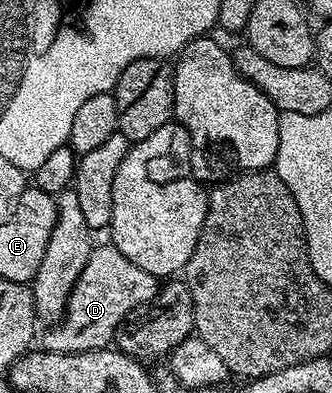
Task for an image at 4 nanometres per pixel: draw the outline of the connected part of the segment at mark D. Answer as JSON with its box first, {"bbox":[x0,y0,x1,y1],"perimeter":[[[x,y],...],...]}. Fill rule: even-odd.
{"bbox":[40,246,158,353],"perimeter":[[[94,246],[91,257],[87,257],[87,265],[83,265],[83,273],[79,273],[79,281],[75,281],[75,287],[71,289],[64,315],[48,328],[49,332],[45,336],[43,336],[44,334],[40,336],[40,346],[44,350],[55,353],[98,351],[100,347],[109,347],[114,342],[115,332],[122,322],[138,309],[152,304],[158,290],[158,276],[147,273],[147,269],[139,269],[139,265],[135,265],[135,261],[127,261],[127,257],[123,257],[123,253],[119,253],[117,247]]]}

